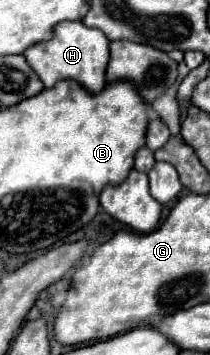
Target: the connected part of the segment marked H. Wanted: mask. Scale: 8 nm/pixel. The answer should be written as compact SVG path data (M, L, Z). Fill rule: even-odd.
M63 21L55 27L55 37L51 41L37 43L25 53L27 63L39 73L39 79L47 89L51 89L59 79L73 79L85 91L99 93L105 87L105 69L109 61L109 39L93 27L83 25L81 21Z

